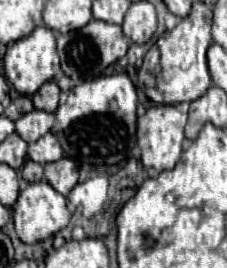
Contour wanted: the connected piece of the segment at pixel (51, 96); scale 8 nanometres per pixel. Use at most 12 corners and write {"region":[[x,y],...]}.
{"region":[[48,81],[32,95],[34,109],[52,113],[60,87]]}

